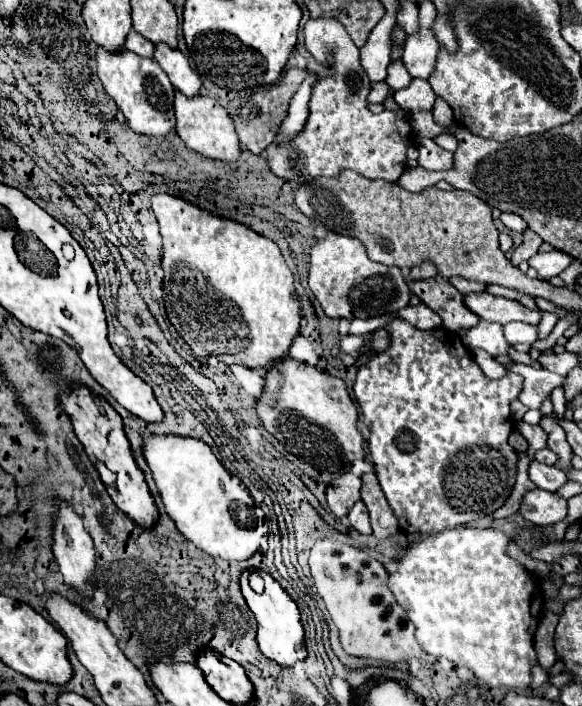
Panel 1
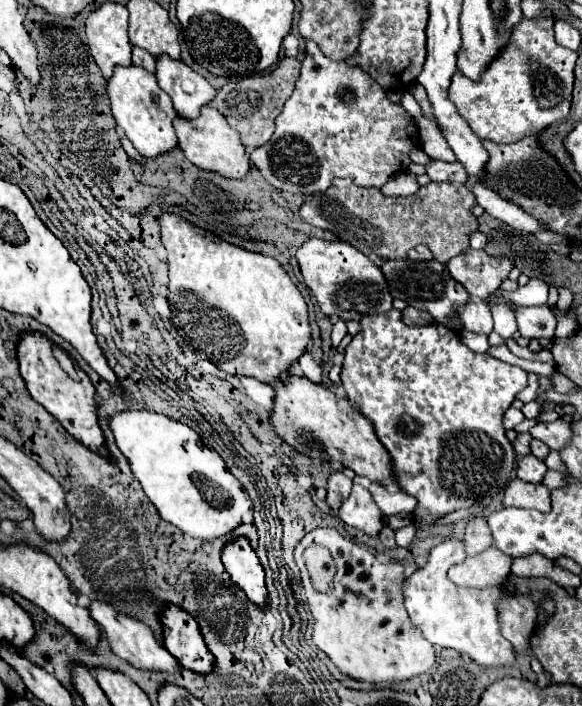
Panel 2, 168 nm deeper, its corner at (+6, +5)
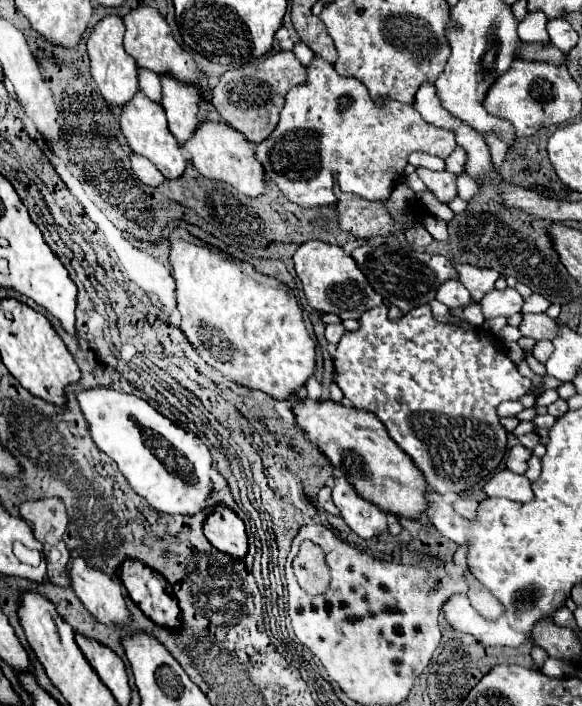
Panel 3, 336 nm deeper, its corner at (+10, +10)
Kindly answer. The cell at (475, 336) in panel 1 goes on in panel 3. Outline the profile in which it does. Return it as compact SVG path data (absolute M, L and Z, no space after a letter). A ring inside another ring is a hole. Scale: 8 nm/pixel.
M460 280L444 282L444 286L440 286L440 290L436 294L436 300L440 300L442 304L446 304L452 310L462 310L474 302Z

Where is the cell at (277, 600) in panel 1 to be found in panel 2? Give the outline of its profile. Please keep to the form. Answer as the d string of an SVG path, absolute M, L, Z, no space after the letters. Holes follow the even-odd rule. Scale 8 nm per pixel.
M234 537L232 541L228 541L222 549L222 563L232 581L248 595L248 599L266 609L268 593L264 583L264 569L250 541L246 537Z

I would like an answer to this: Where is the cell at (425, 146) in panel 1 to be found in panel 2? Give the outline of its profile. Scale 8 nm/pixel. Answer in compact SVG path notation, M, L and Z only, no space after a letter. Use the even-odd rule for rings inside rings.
M432 161L430 165L426 165L426 173L432 181L456 181L456 183L468 181L468 175L458 161L454 161L454 163Z

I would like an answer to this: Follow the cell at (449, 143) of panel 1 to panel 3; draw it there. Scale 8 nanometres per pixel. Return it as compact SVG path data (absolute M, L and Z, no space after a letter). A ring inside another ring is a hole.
M456 148L448 158L446 158L446 170L452 172L452 174L462 174L462 168L464 168L464 162L466 162L466 156L464 156L464 150Z

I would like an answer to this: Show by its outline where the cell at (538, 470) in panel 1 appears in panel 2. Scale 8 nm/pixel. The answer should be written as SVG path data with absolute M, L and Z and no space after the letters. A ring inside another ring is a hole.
M524 455L520 461L518 461L518 471L516 475L528 483L540 483L544 473L546 473L546 465L544 461L536 459L534 455Z

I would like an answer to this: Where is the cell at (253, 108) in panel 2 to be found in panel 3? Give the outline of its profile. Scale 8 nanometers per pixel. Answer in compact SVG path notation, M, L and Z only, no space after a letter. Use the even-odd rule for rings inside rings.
M278 52L262 58L254 66L242 66L228 70L216 88L212 90L212 106L218 110L220 118L242 132L252 146L260 144L276 128L278 114L284 106L284 94L304 82L304 66L292 52Z

